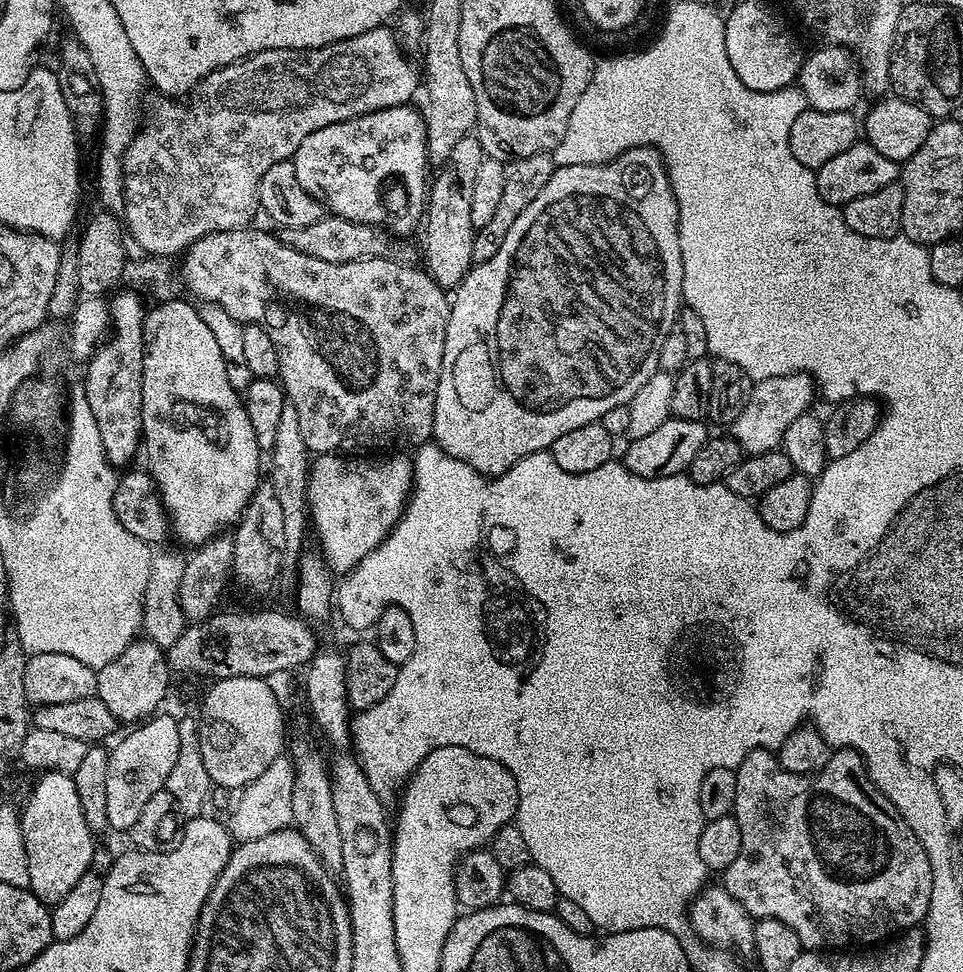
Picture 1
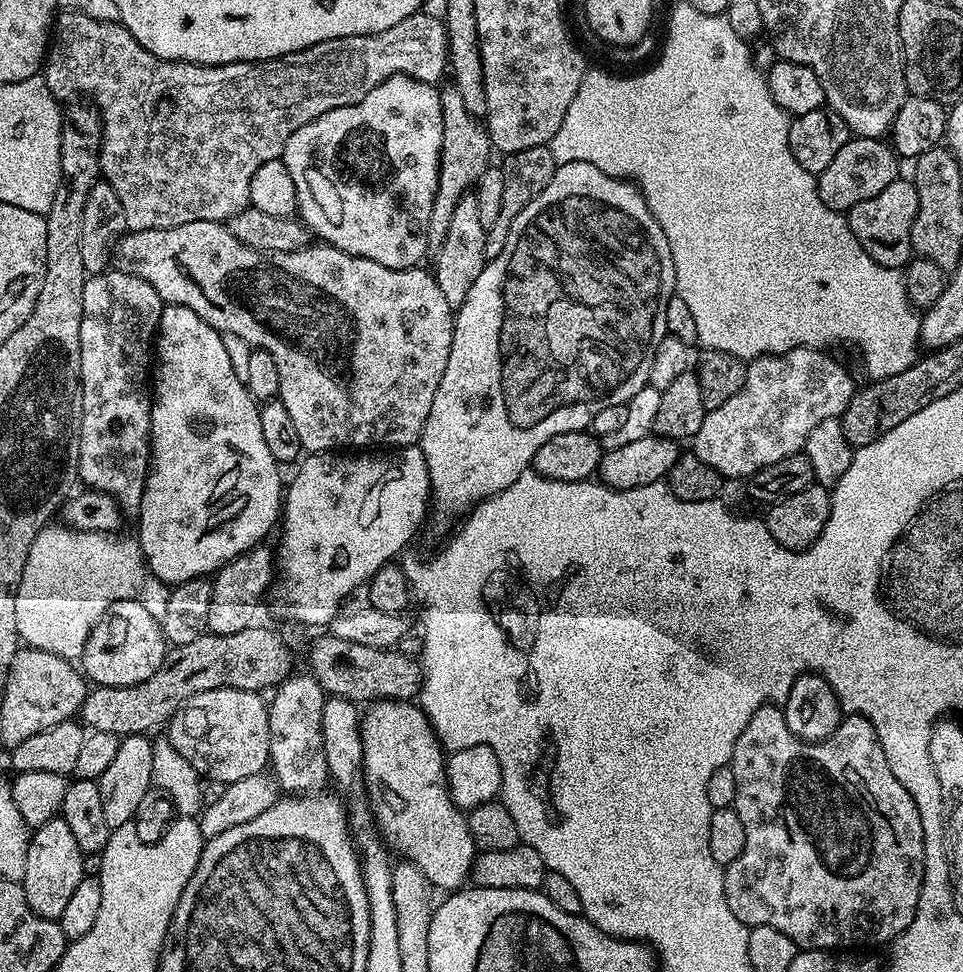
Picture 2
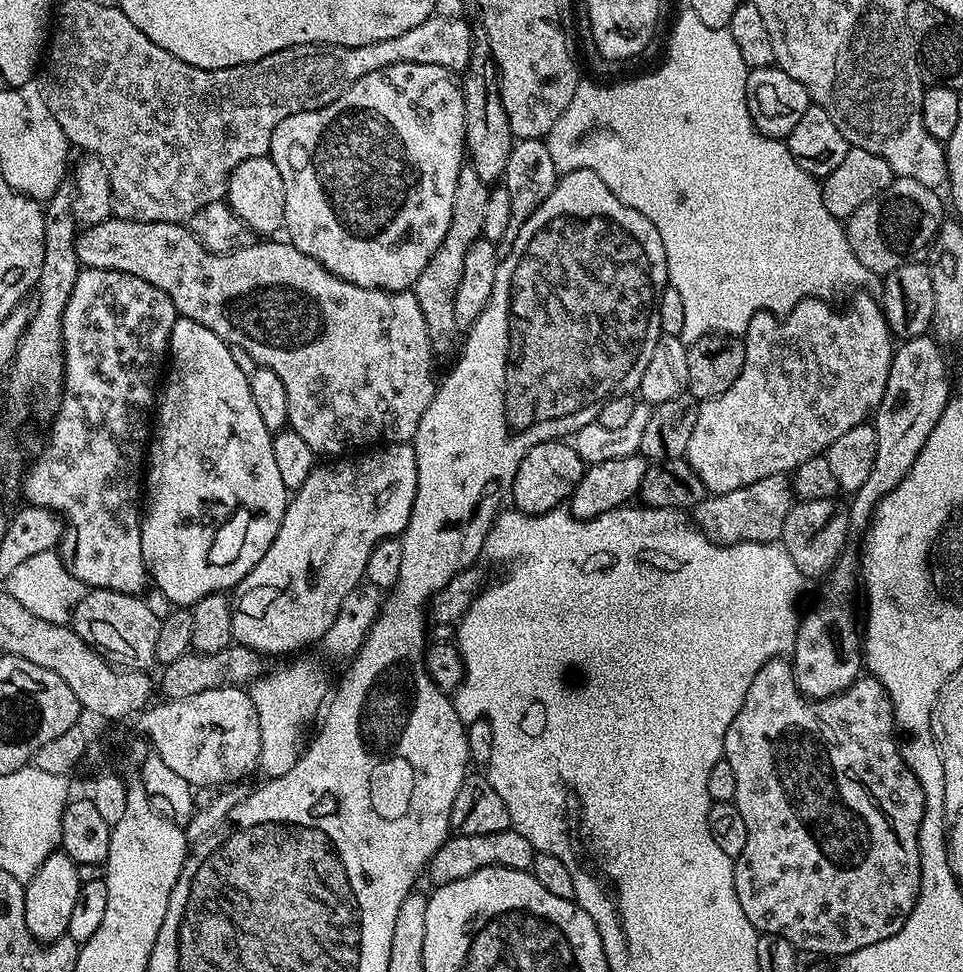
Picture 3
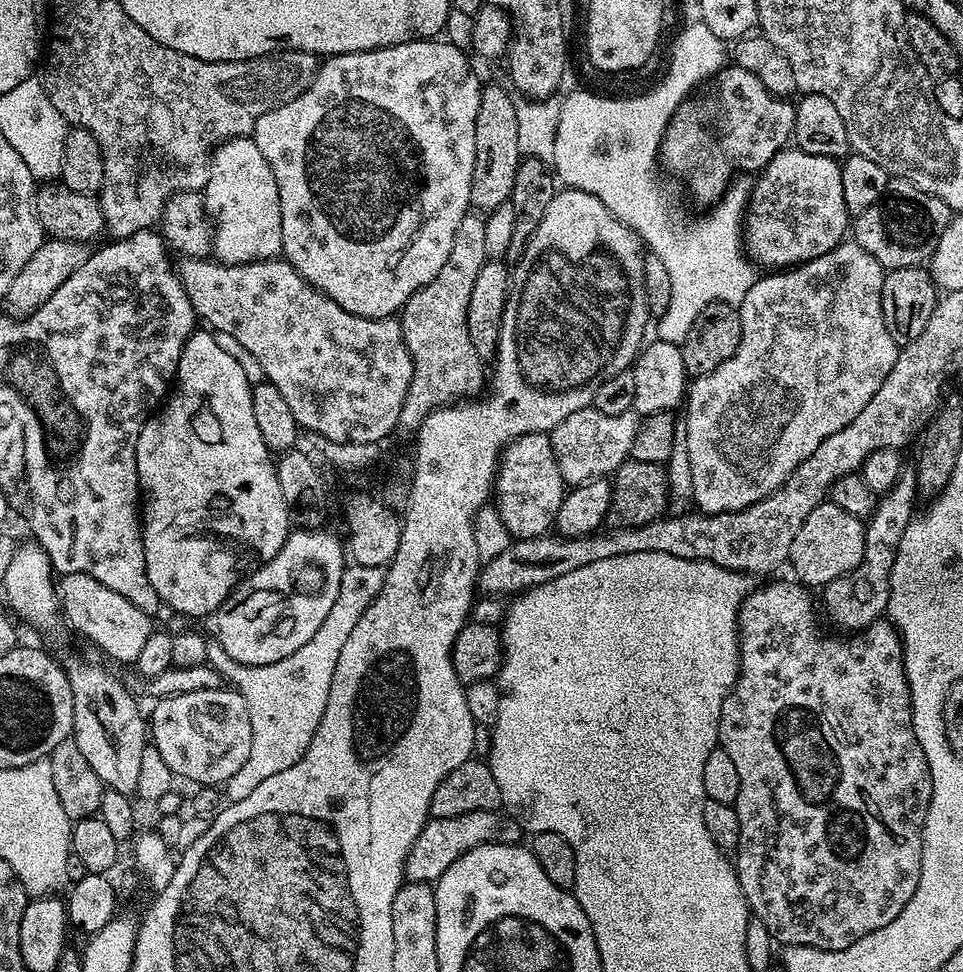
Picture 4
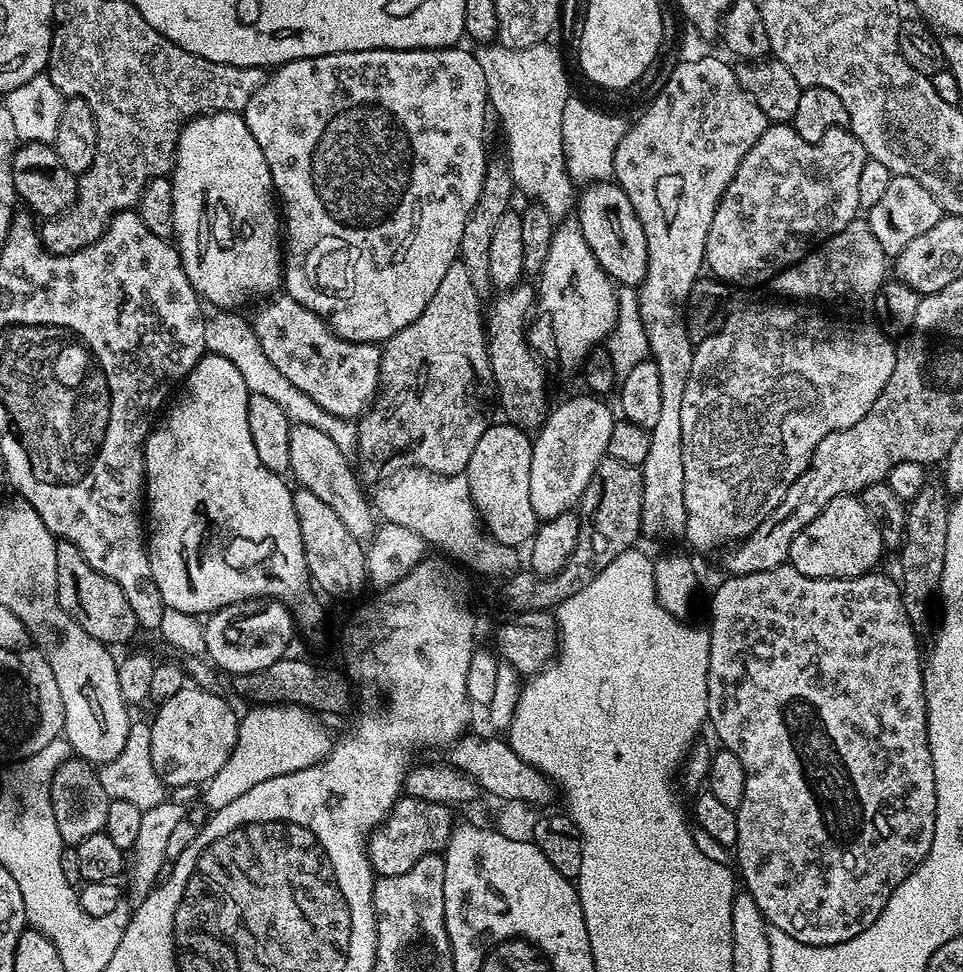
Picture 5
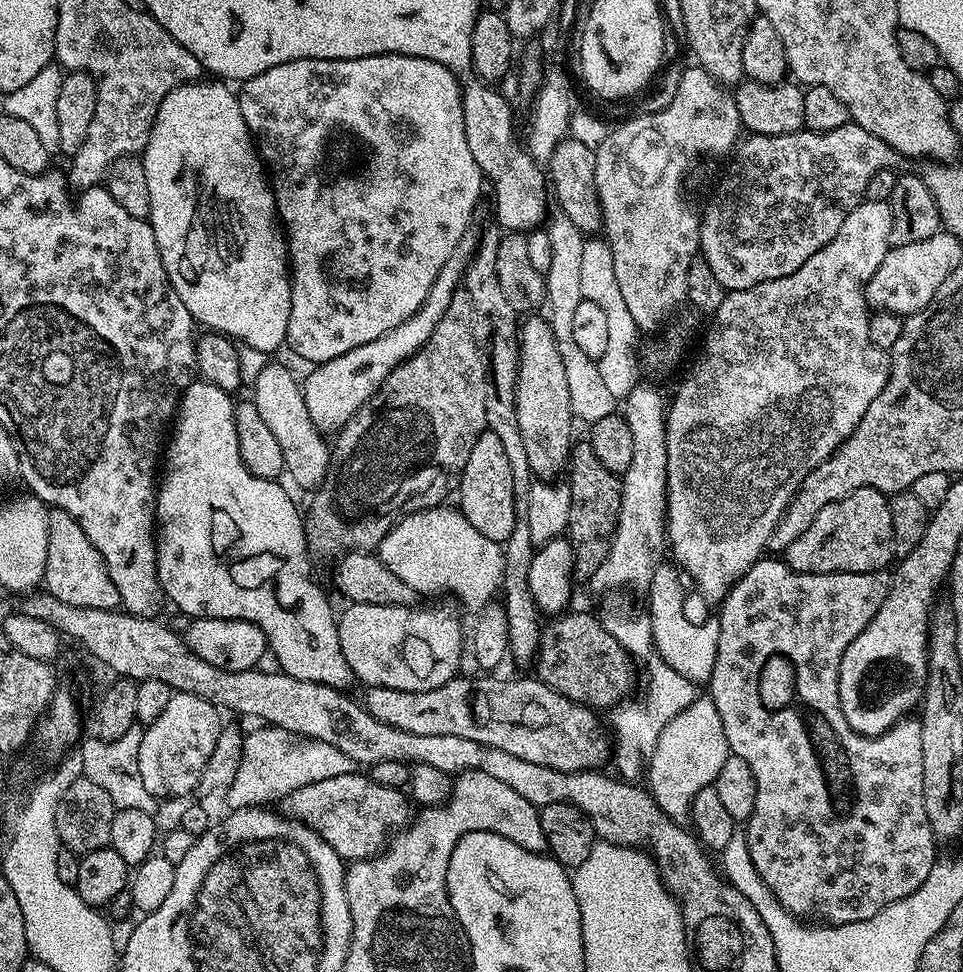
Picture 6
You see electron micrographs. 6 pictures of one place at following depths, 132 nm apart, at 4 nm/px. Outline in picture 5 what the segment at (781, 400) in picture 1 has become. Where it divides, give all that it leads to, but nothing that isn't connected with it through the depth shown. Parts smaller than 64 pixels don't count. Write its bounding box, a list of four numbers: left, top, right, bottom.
[682,219,897,552]

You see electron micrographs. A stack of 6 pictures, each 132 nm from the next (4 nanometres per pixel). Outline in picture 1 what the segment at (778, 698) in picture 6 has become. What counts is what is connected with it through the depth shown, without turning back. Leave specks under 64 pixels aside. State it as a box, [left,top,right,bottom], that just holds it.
[722,748,932,950]

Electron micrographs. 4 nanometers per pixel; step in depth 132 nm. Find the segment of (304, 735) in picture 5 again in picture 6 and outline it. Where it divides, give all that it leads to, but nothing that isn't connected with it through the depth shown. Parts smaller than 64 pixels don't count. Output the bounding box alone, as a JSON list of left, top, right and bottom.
[226,726,358,808]

